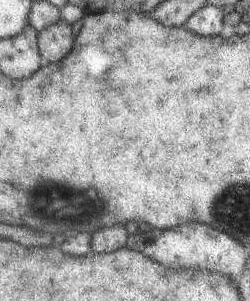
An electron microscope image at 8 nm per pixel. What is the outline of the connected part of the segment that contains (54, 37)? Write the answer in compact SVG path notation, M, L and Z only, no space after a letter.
M58 19L42 32L38 32L37 44L40 48L42 65L57 63L75 44L75 34L68 23Z

